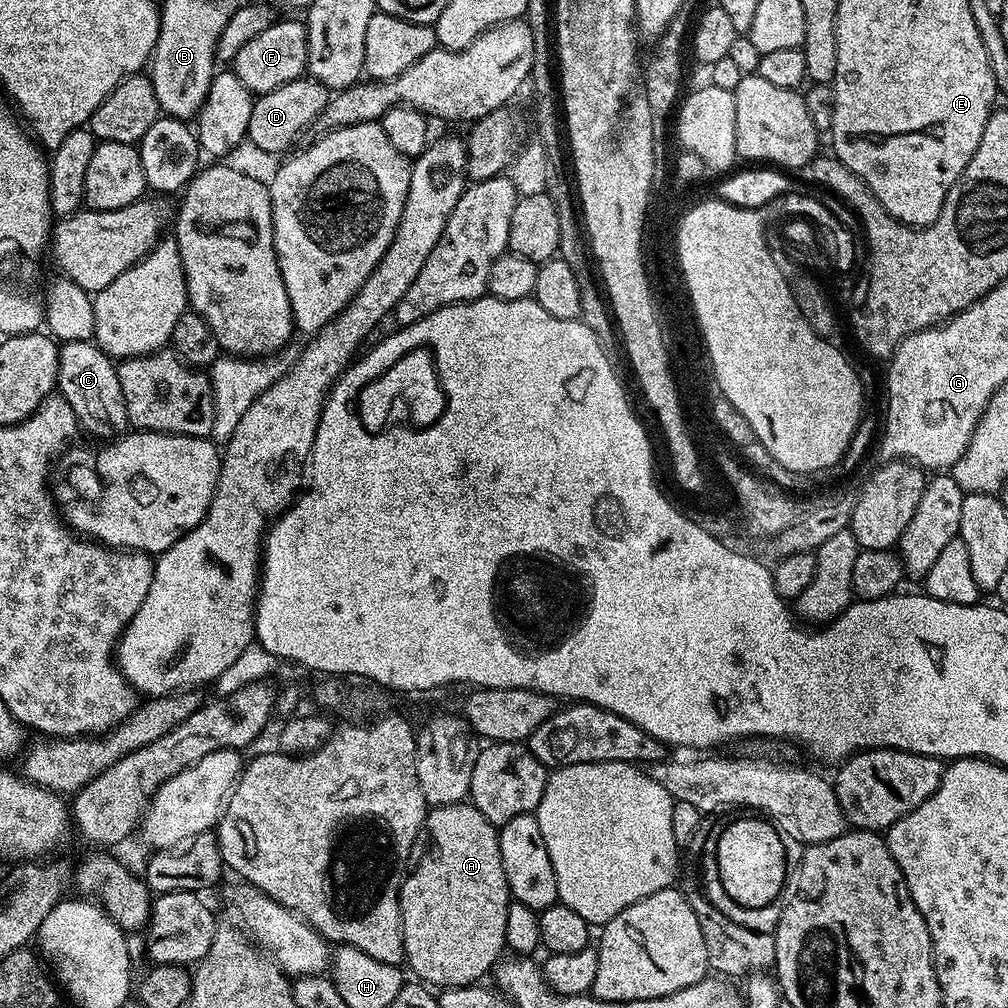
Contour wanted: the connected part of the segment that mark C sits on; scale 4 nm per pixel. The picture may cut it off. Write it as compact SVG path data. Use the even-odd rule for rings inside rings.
M70 340L61 343L59 350L58 392L70 402L70 410L74 410L79 427L92 436L108 436L104 438L129 431L126 402L122 398L113 357L107 356L92 340Z

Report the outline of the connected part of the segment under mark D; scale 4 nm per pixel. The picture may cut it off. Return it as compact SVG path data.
M301 78L278 86L278 90L261 92L253 99L250 110L250 126L246 137L247 143L253 144L260 152L287 153L292 143L307 130L311 124L319 121L330 99L329 89L311 78Z

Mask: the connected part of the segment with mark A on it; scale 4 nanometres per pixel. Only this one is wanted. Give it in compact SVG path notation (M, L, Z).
M471 802L447 804L441 808L432 808L426 817L426 840L428 853L420 860L420 865L403 877L400 885L400 913L402 914L402 934L404 935L404 958L407 967L412 967L413 977L419 978L425 985L437 984L437 989L467 988L470 984L483 981L483 976L497 967L498 961L506 952L506 910L510 903L510 893L506 882L506 870L502 866L500 853L500 833L497 825L492 824Z

